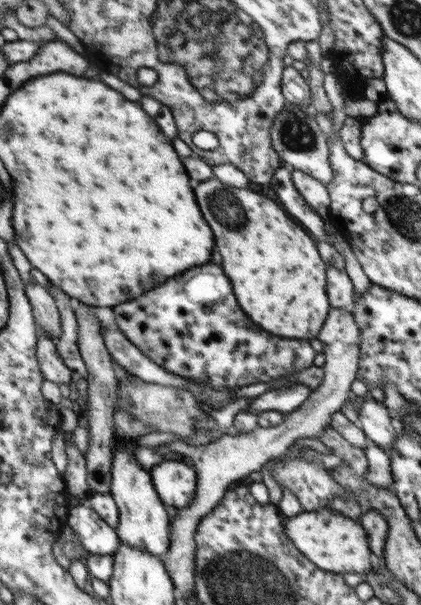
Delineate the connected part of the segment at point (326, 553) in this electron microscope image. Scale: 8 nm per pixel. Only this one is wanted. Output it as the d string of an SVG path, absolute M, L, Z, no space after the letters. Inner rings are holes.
M324 507L318 512L306 512L286 518L286 533L293 544L313 564L325 572L344 575L346 573L369 573L374 555L369 548L368 534L363 525L331 508Z

